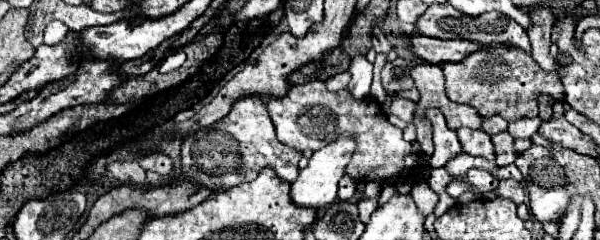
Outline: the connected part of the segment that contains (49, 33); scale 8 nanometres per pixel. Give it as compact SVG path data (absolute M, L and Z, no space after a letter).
M52 21L52 23L46 27L46 31L44 31L44 43L46 43L46 45L56 45L56 43L60 43L68 33L70 33L70 29L68 29L62 21Z

